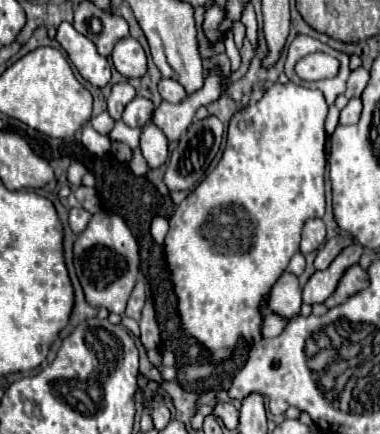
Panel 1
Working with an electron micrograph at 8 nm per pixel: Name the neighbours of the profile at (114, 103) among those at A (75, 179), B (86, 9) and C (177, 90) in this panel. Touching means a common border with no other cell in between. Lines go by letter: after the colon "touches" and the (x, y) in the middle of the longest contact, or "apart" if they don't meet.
A: apart
B: apart
C: apart

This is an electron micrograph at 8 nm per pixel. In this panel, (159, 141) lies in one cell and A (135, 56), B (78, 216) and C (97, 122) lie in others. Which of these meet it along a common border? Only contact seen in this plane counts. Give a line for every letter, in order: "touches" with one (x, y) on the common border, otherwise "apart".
A: apart
B: apart
C: apart

